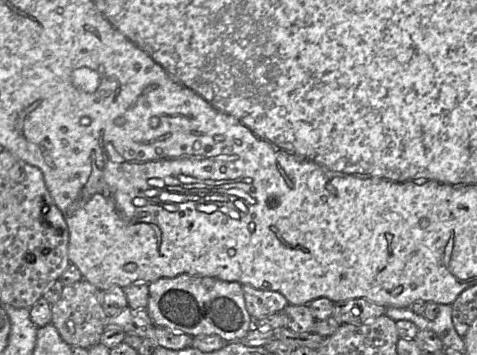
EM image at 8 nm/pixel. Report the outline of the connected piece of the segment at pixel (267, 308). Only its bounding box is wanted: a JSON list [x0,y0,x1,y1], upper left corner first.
[242,285,289,318]

